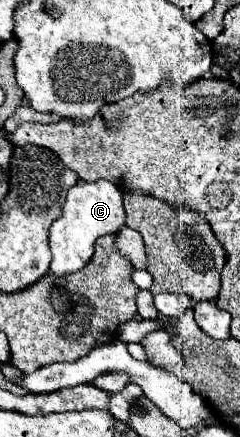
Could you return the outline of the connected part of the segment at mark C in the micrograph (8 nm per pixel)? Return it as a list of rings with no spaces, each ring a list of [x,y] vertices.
[[[79,180],[67,192],[67,204],[63,214],[53,222],[49,246],[53,254],[53,262],[47,270],[47,276],[67,276],[79,272],[93,256],[93,244],[103,234],[115,234],[125,226],[125,208],[123,208],[123,192],[107,182],[85,182]]]

